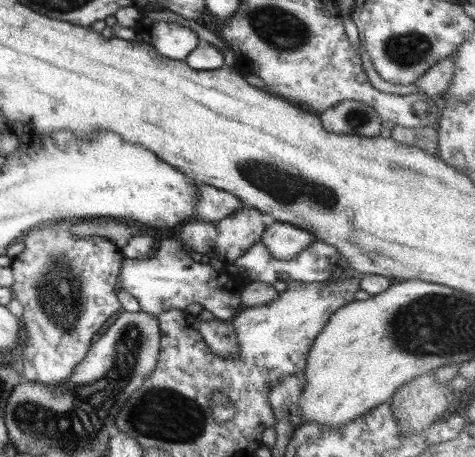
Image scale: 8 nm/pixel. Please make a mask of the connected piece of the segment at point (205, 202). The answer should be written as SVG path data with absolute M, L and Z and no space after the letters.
M198 183L198 191L200 191L200 200L194 206L193 220L216 222L245 206L234 195L214 186Z

